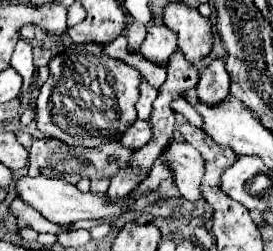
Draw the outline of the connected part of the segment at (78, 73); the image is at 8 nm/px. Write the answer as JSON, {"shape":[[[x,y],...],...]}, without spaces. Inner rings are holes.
{"shape":[[[77,45],[59,53],[49,63],[49,79],[43,83],[39,97],[37,97],[37,129],[45,137],[61,139],[67,145],[81,145],[81,147],[97,147],[107,141],[119,139],[131,123],[137,119],[135,103],[139,99],[139,71],[125,61],[111,59],[103,53],[99,45]]]}

